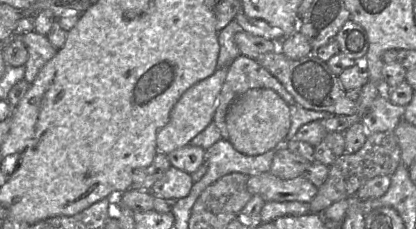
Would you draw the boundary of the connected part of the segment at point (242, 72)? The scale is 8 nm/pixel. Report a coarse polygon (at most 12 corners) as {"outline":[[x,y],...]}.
{"outline":[[239,55],[228,67],[213,123],[228,140],[226,114],[250,89],[268,88],[291,107],[293,96],[255,59]]}

